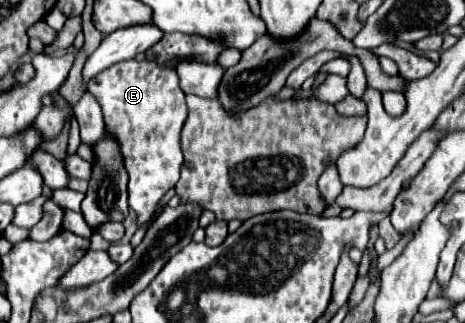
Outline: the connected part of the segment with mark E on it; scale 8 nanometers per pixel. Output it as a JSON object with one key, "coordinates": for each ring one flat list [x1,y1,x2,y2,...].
{"coordinates":[[126,59,120,63,110,65,106,71,98,73,86,83,86,91,96,97,96,101,102,107,104,125,108,135,118,143,124,167,128,171,128,201,130,207,138,213,138,225,146,223,158,201,166,195,168,189,172,189,180,179,180,167,182,167,182,147,180,147,180,131,188,115,184,93,178,85,178,75,174,67,158,65,150,59]]}

